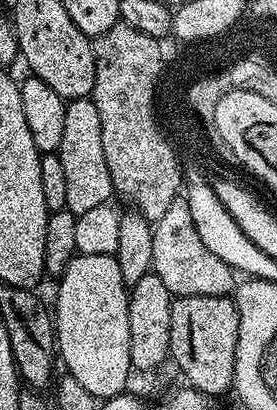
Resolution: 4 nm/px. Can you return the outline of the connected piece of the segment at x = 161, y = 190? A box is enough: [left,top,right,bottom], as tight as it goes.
[91,23,183,222]

